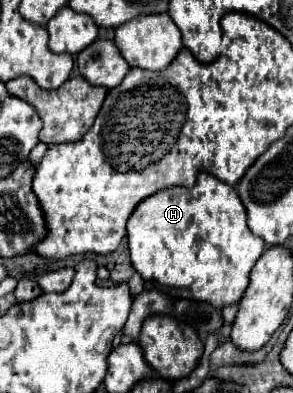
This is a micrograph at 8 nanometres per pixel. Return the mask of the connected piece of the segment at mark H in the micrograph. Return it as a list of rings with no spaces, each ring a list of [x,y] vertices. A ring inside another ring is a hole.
[[[200,172],[192,190],[166,188],[136,206],[128,220],[128,250],[134,270],[142,276],[142,280],[156,282],[160,292],[164,290],[164,294],[176,298],[208,302],[220,310],[242,298],[250,270],[264,252],[264,240],[250,232],[246,224],[246,208],[240,202],[238,190],[208,172]]]

